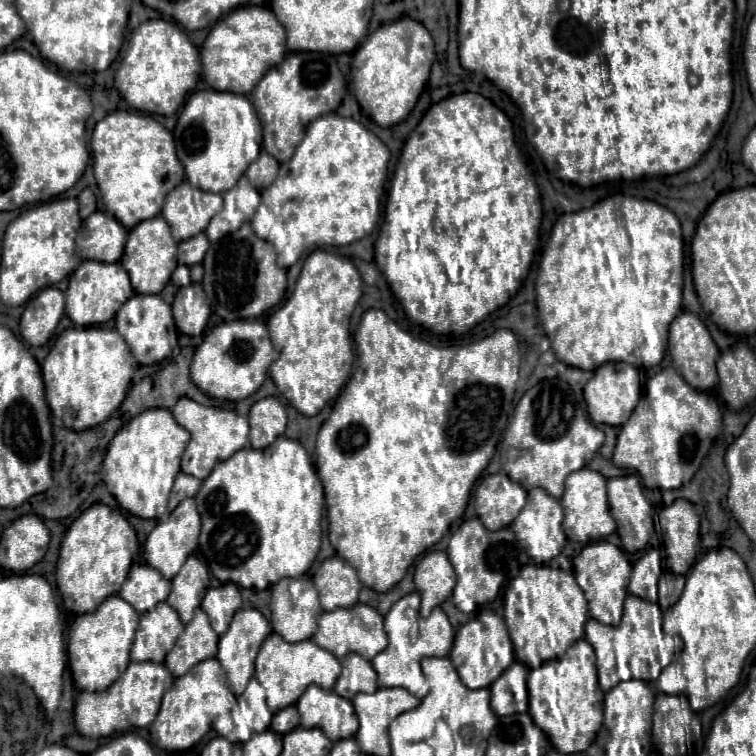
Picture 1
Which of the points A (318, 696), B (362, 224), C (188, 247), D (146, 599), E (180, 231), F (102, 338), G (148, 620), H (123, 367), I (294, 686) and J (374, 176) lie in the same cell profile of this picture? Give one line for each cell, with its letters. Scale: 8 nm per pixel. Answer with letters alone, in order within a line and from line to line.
A
B J
C
D
E
F H
G
I

